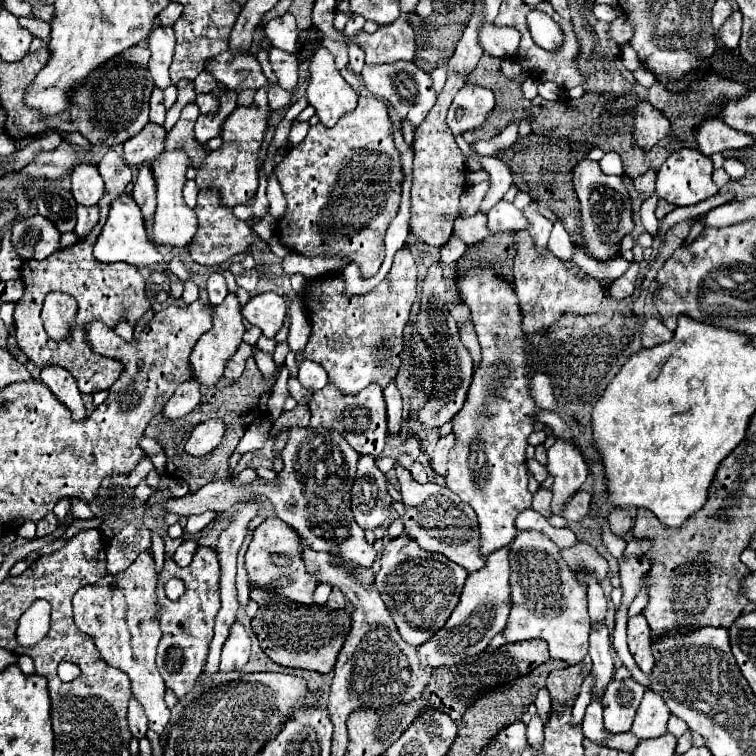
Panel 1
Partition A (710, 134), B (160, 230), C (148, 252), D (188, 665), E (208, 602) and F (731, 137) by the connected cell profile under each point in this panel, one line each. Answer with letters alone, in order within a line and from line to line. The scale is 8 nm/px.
A F
B
C
D E

